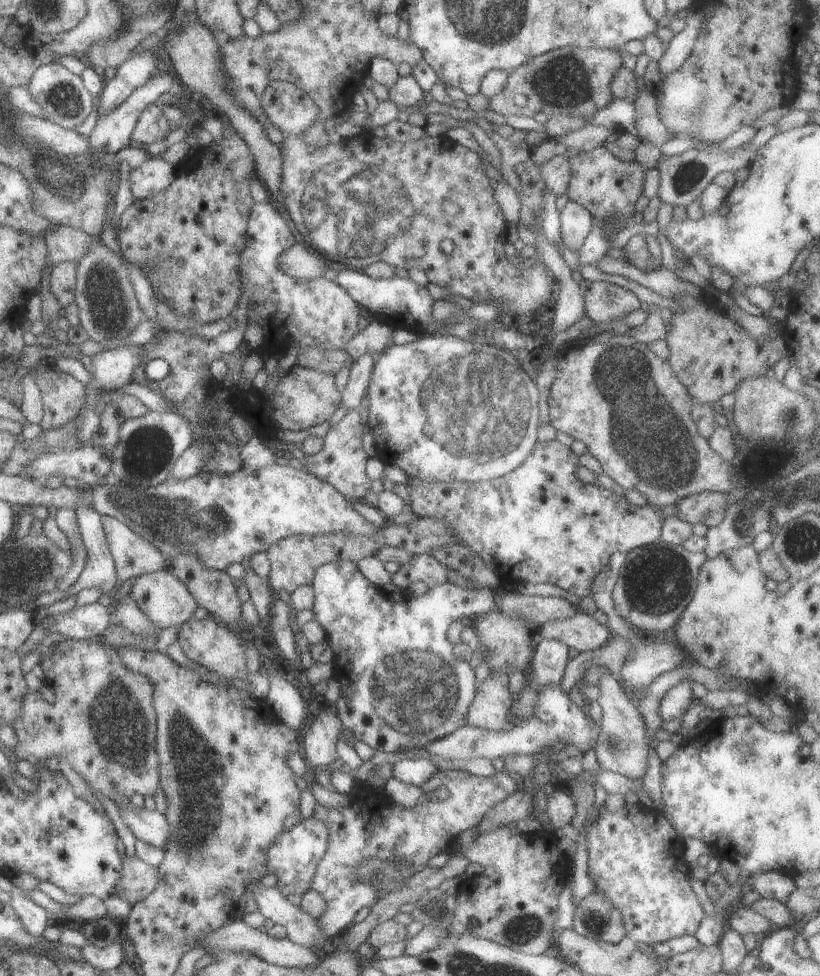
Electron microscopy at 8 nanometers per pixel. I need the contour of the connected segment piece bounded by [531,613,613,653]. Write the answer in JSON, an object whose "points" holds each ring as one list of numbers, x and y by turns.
{"points":[[585,613,575,614,571,618,545,620,539,632,531,635,531,643,552,637,562,639,569,652,579,653,601,648,613,640,605,624,600,624]]}

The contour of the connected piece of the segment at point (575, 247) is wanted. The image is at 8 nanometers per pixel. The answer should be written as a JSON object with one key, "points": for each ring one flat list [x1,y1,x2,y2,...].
{"points":[[570,199,559,212,559,236,567,250,578,252,583,245,583,240,591,232,595,224,592,216,583,206,573,203]]}

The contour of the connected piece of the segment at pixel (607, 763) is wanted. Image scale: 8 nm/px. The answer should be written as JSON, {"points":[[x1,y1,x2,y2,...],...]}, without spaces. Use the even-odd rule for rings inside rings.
{"points":[[605,672,599,682,599,697,595,703,601,708,602,717,599,722,599,736,595,742,595,756,601,770,636,779,643,778,648,761,648,750,651,745,643,734,641,718,637,707,628,700,624,691,617,684,613,674]]}

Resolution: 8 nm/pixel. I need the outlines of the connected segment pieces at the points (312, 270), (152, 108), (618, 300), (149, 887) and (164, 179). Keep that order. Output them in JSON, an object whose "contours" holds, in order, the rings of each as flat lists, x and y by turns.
{"contours":[[[299,240,283,250,278,261,281,272,297,280,311,281,321,277,327,269,323,258]],[[153,102,139,113,128,146,146,147,148,144,161,141,167,132,169,122,163,114,162,106]],[[577,277,577,290,583,298,584,314,596,322,608,323,637,310,641,301,627,289,605,281]],[[135,856,121,860,121,876,113,882,115,896,125,900,131,906,143,900,149,892,153,892,157,884,157,868,147,866,145,862,137,860]],[[151,156,134,169,129,170,128,182,134,200,153,198,163,192,176,177,179,166,163,158]]]}

